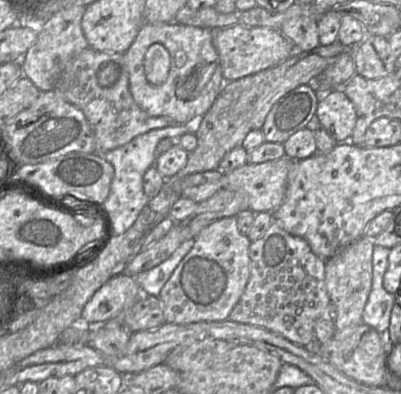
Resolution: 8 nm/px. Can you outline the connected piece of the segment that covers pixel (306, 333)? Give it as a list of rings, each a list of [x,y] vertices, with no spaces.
[[[273,221],[266,233],[249,247],[250,276],[240,300],[228,319],[237,323],[266,328],[302,346],[313,346],[315,322],[326,315],[330,298],[325,285],[325,261],[315,255],[307,241],[291,235]]]

